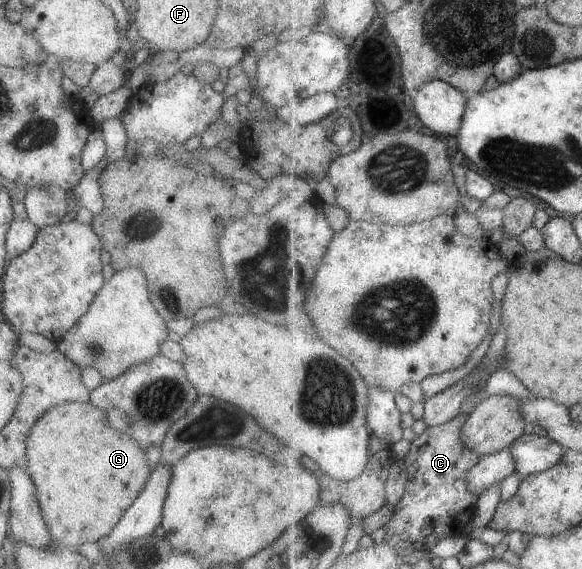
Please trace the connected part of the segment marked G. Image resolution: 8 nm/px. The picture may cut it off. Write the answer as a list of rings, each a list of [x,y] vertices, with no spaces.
[[[89,401],[64,402],[47,409],[44,415],[30,427],[26,437],[26,468],[35,487],[35,497],[46,529],[56,546],[75,549],[82,543],[98,542],[108,535],[114,525],[149,478],[145,449],[138,447],[127,433],[116,431],[108,425],[106,413]]]

